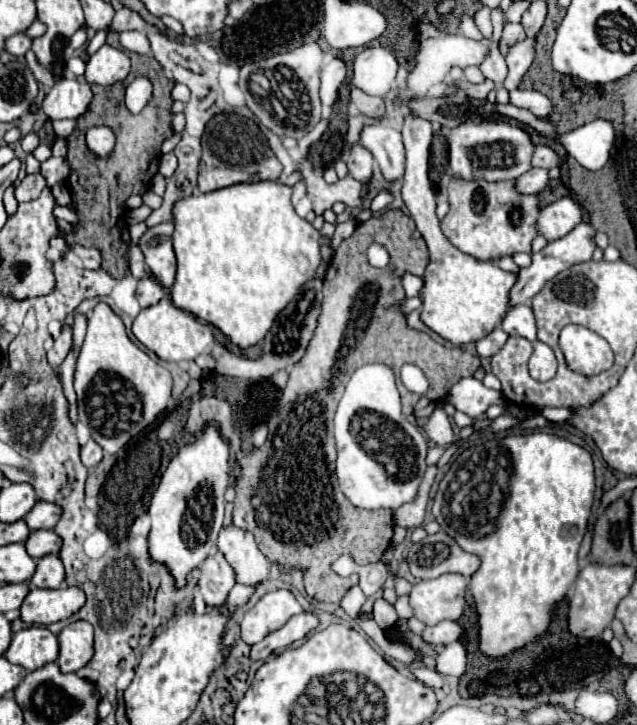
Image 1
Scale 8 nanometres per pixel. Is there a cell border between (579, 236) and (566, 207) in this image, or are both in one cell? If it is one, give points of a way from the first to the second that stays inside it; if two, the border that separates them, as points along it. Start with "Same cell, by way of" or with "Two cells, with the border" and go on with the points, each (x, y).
Two cells, with the border (548, 242), (554, 242), (559, 240), (559, 238), (563, 238), (584, 219)

